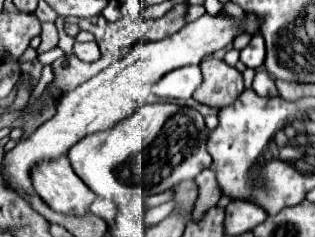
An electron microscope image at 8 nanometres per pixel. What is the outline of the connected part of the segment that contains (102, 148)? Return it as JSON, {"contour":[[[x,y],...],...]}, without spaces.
{"contour":[[[148,103],[136,109],[128,119],[122,119],[106,131],[96,131],[68,151],[68,161],[74,173],[98,195],[98,197],[120,197],[120,195],[154,195],[162,193],[182,181],[194,179],[202,169],[210,167],[210,155],[206,151],[208,127],[204,129],[204,117],[192,109],[174,103]]]}

